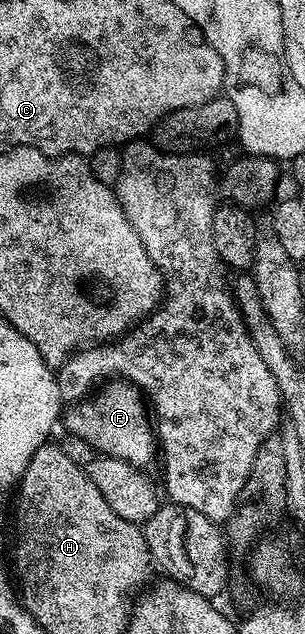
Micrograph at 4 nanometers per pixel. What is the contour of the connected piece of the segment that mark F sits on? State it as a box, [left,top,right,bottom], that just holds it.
[68,381,159,469]

